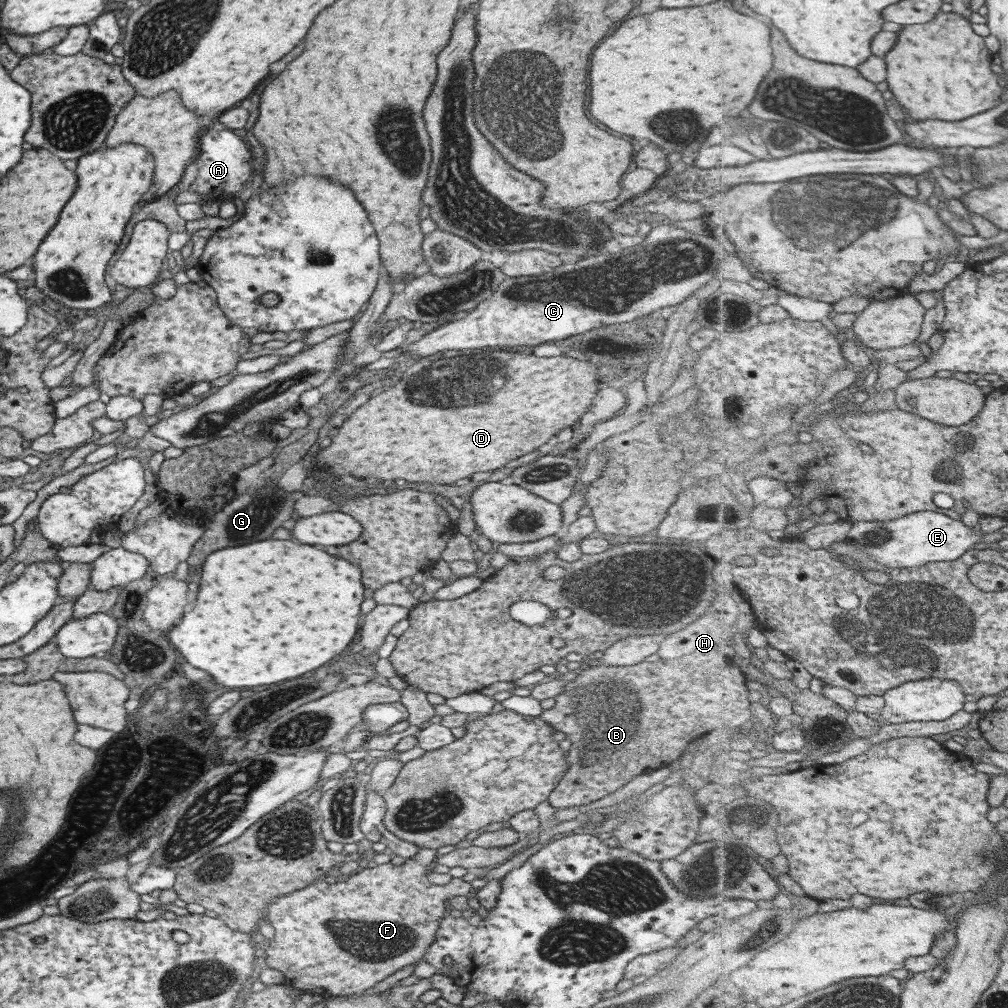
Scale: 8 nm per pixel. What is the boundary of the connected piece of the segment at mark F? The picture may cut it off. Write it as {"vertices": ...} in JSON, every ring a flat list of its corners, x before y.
{"vertices":[[420,848,417,854,411,858,405,858,406,861,398,866,385,863,376,865,373,868,358,870,349,876,342,877,335,883,329,884,320,880,307,885,305,888,284,894,277,897,269,906,267,906,267,920,270,926,273,927,274,937,268,940,267,948,263,950,263,958,265,968,277,970,281,973,281,982,286,985,294,986,299,990,316,993,319,995,328,996,348,996,348,994,360,993,366,988,371,988,377,982,381,982,385,977,391,976,397,970,409,966,411,963,419,960,424,955,424,950,429,946,429,943,434,939,435,931,438,927,438,920,445,916,449,911,446,900,450,896,465,896,473,888,469,882,463,881,461,878,452,878,443,885,435,885,427,881,425,868,435,860,436,848]]}

